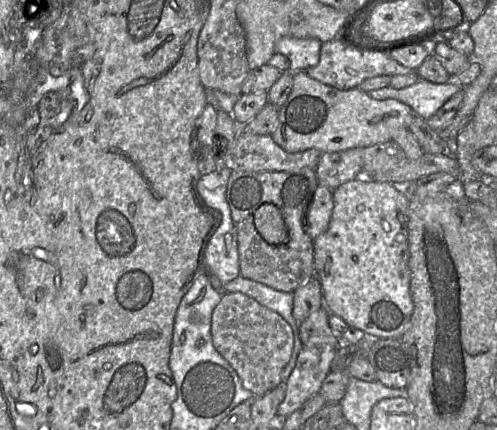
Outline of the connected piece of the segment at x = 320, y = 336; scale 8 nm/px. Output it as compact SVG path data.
M325 306L311 313L298 325L301 341L308 348L323 346L339 347L342 343L340 336L332 331L328 323L330 312Z

